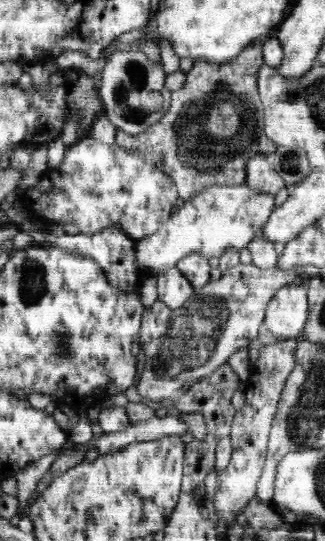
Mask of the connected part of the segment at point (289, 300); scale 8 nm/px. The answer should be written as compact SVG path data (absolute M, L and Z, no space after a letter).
M298 285L280 289L268 302L266 328L281 340L296 339L308 320L307 290Z

